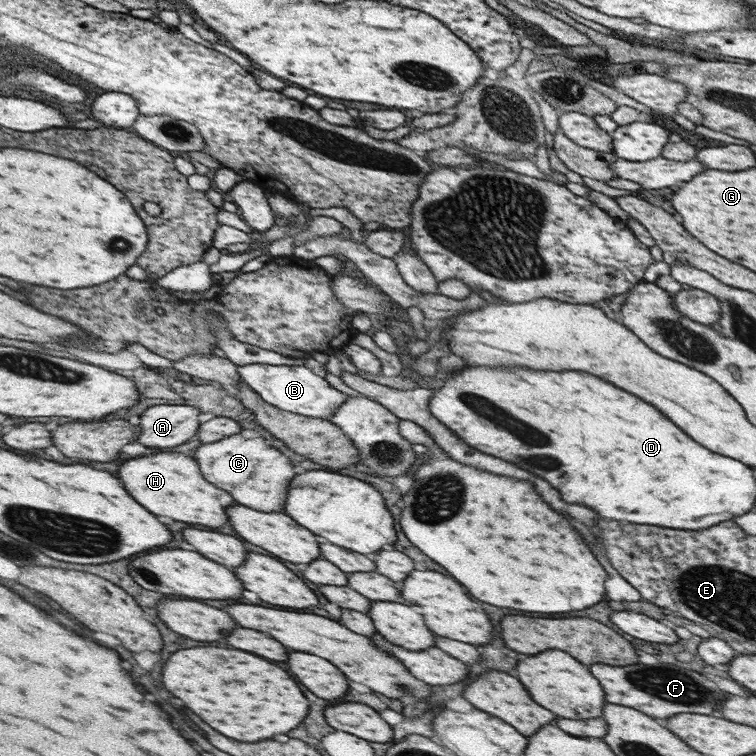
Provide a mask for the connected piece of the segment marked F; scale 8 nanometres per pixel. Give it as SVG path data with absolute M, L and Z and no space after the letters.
M656 663L652 666L606 666L594 664L590 666L592 676L596 676L606 692L606 702L622 704L628 708L636 708L652 718L670 718L682 712L694 714L712 714L720 702L726 698L720 688L706 680L697 671L692 671L687 665L673 665Z

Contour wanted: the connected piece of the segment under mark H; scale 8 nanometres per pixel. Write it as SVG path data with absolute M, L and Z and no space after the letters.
M158 452L150 456L130 458L122 466L118 466L118 478L128 486L128 492L136 502L142 506L148 506L152 514L156 516L168 516L176 522L188 522L188 524L204 524L204 526L226 526L228 518L224 508L234 506L234 498L206 482L200 474L198 464L178 452Z

